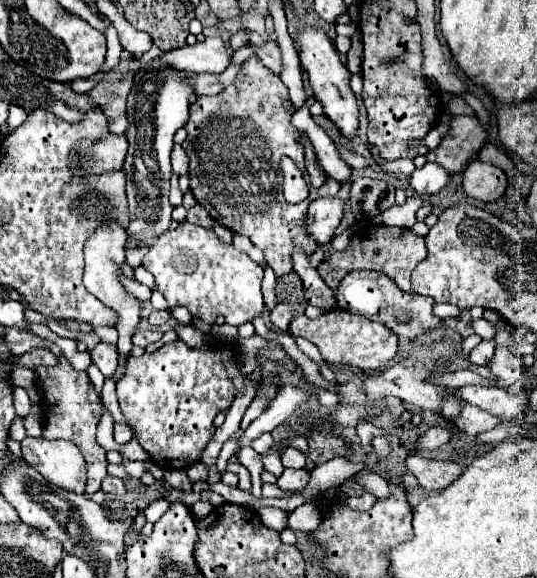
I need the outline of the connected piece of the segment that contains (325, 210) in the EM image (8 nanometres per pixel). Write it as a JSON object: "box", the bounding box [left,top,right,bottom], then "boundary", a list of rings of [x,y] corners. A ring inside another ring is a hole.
{"box":[306,196,344,245],"boundary":[[[337,196],[323,197],[310,201],[306,229],[320,243],[326,245],[334,237],[334,229],[344,217],[344,199]]]}

